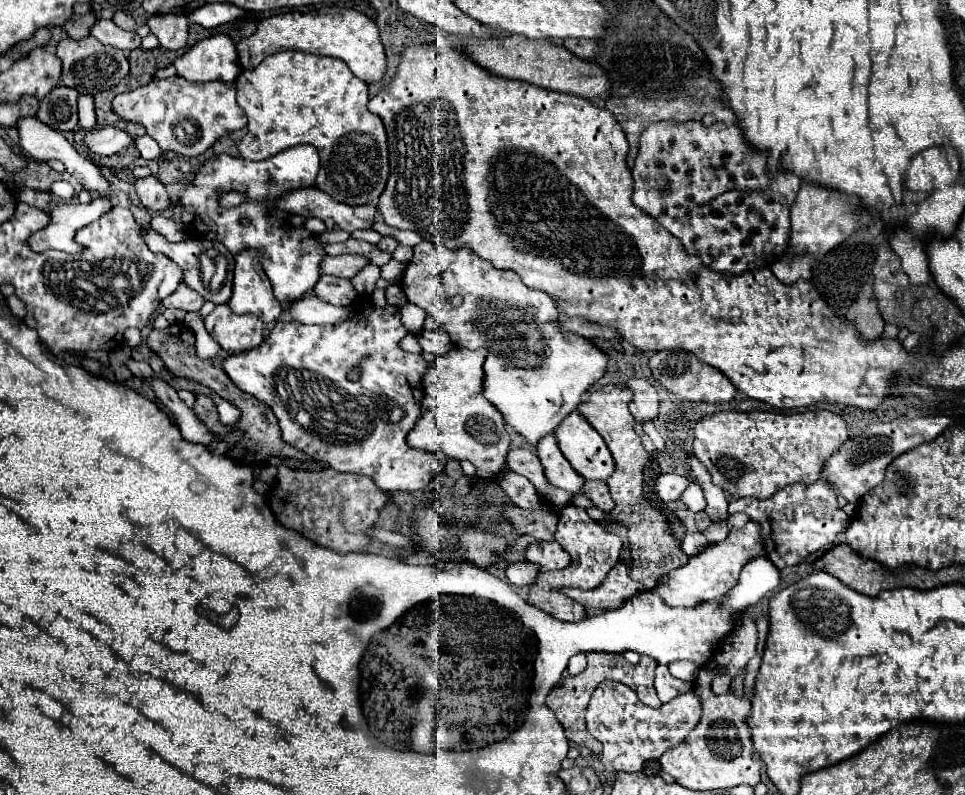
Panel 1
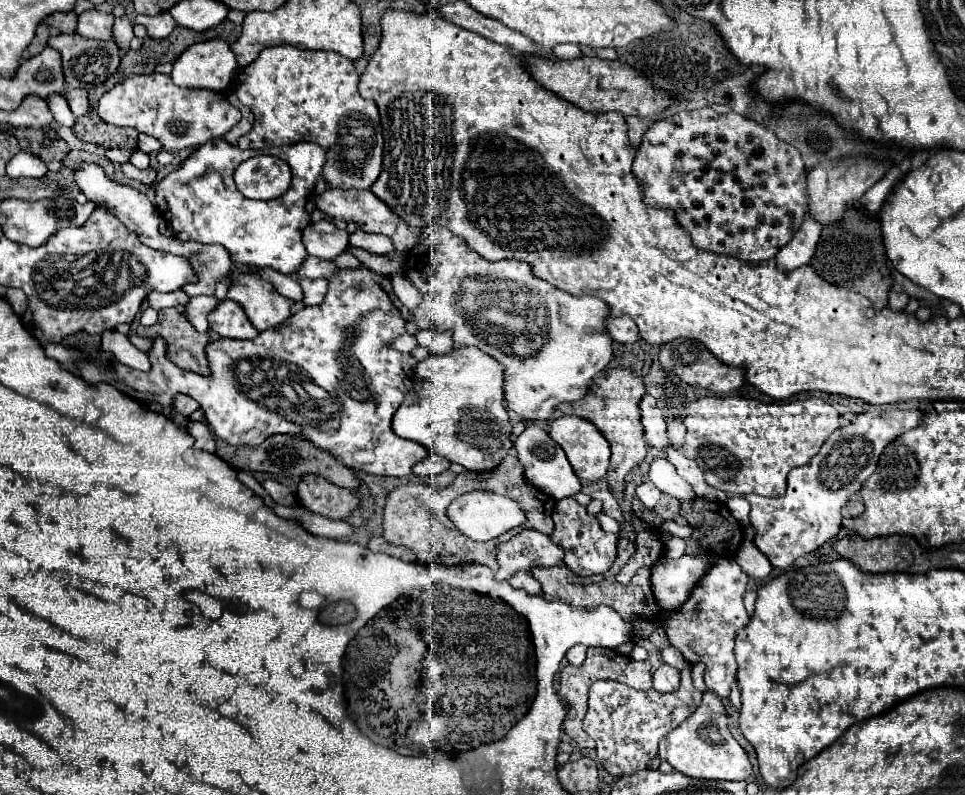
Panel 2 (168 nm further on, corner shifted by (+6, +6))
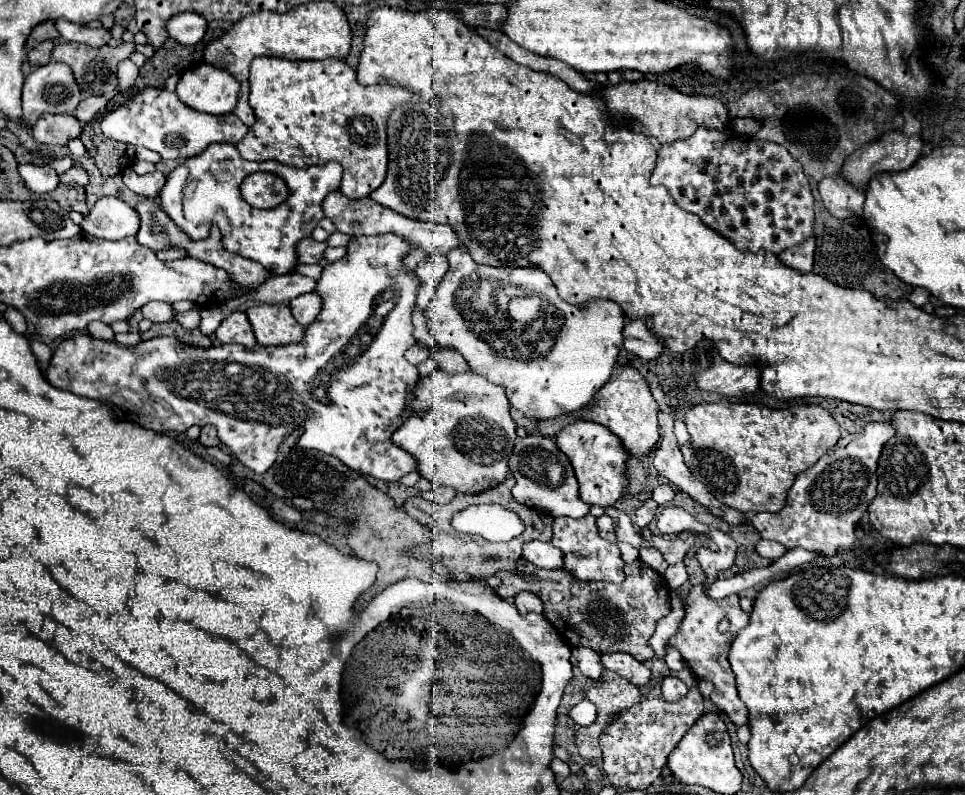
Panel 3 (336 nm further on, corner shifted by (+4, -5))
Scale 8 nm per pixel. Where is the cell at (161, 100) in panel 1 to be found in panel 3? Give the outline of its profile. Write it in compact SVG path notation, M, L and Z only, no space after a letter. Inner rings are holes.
M154 87L140 91L130 103L110 111L100 125L106 137L130 145L142 145L160 153L162 159L188 159L202 153L212 143L236 145L248 133L248 127L234 113L210 115L194 111L190 107L184 107L176 93Z

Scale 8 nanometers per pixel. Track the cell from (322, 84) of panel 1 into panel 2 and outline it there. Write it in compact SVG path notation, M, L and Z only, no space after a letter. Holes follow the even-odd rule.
M296 46L264 48L252 64L238 72L234 94L254 114L254 126L238 140L238 148L260 150L268 146L284 146L296 142L316 142L326 150L326 166L322 176L328 186L340 190L368 190L378 180L382 170L384 146L380 116L376 104L372 100L364 100L358 94L358 72L348 58L342 58L336 52L314 52Z

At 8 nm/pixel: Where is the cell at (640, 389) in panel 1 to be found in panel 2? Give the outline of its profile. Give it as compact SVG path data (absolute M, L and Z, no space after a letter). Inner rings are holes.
M646 394L646 396L642 396L638 408L642 414L642 426L644 426L646 442L658 450L668 446L670 442L666 438L666 422L664 422L660 408L656 406L656 400L650 394Z

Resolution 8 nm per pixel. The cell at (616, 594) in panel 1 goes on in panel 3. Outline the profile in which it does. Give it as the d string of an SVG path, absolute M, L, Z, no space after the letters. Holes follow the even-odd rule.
M642 561L625 565L624 573L626 579L618 585L606 581L578 581L566 569L550 571L540 583L528 583L508 571L482 577L482 581L486 581L502 599L516 597L520 591L530 591L538 595L544 603L544 617L556 627L556 631L566 639L566 643L570 643L570 647L590 647L600 655L622 651L644 663L654 657L648 639L652 637L658 619L670 613L670 591L664 577L652 571Z

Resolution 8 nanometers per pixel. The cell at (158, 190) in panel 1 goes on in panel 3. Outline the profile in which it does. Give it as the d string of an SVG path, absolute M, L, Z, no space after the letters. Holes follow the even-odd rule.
M128 169L122 173L122 181L128 189L132 189L142 197L156 197L166 183L166 175L160 171L148 173L148 175L136 175L134 169Z

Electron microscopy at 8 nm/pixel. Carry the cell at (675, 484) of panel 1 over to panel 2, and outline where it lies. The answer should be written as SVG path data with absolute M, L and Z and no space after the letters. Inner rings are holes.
M642 482L638 488L636 488L636 496L640 498L640 502L646 506L646 508L654 508L654 504L660 500L662 492L658 492L658 488L650 482Z

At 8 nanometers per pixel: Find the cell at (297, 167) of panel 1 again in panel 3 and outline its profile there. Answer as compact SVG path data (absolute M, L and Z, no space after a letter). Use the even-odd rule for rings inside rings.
M214 143L200 155L186 159L168 175L158 201L168 217L194 241L206 239L210 235L210 227L216 225L222 233L226 251L258 261L270 273L284 275L296 267L296 243L310 237L316 223L324 217L322 199L340 187L340 179L342 167L336 161L322 167L296 169L280 165L278 161L246 161L240 157L234 145ZM258 171L271 172L285 180L290 188L290 197L282 205L272 209L256 209L244 201L240 185L248 175Z

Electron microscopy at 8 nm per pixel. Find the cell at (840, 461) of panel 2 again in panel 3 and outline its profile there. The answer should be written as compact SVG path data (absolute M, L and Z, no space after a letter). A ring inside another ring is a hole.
M868 423L860 433L842 437L820 461L798 473L788 501L778 513L756 513L752 525L762 539L778 541L788 549L802 547L808 551L822 551L834 557L842 549L852 549L856 541L856 527L866 513L870 501L876 497L876 467L884 443L894 435L890 423Z

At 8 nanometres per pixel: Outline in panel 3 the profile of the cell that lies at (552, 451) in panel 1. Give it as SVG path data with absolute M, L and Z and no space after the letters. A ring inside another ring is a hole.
M526 435L524 439L518 439L516 445L514 445L514 453L508 461L508 467L510 467L510 473L512 477L516 479L516 485L512 487L512 495L514 499L520 503L520 505L526 505L526 507L534 507L538 511L544 511L552 517L572 517L572 519L580 519L584 515L588 515L590 511L590 505L586 505L584 501L580 501L578 497L578 481L574 477L574 469L568 461L568 457L564 453L560 453L560 449L556 447L556 443L548 437L542 437L542 435ZM538 457L558 457L558 463L564 467L564 479L558 487L550 487L544 479L544 471L542 467L536 463Z

